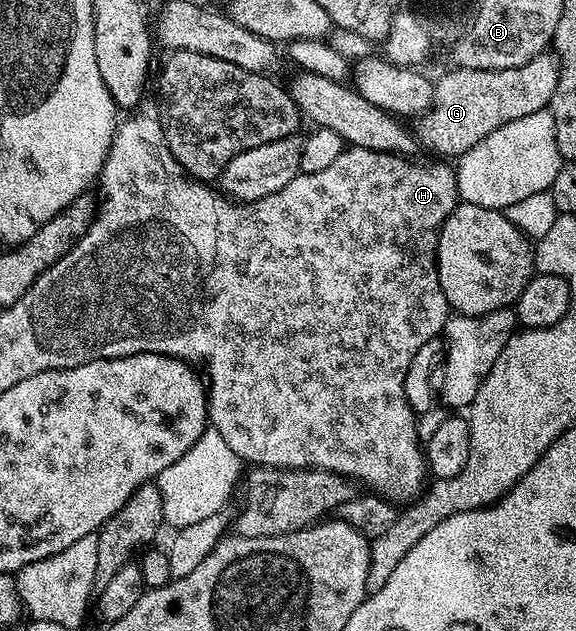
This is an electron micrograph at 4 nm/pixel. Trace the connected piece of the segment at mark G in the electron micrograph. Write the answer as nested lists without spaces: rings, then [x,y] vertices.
[[[548,52],[534,56],[518,68],[474,70],[471,66],[460,66],[455,69],[435,79],[432,107],[414,122],[417,143],[423,149],[425,146],[433,150],[436,156],[464,154],[502,124],[545,109],[551,103],[560,75],[559,61]]]

